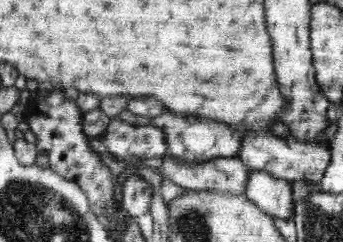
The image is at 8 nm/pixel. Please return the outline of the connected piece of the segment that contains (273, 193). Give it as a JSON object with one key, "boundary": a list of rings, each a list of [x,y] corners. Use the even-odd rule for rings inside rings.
{"boundary":[[[251,170],[247,198],[262,212],[271,217],[292,220],[295,215],[295,195],[290,184],[266,175],[266,172]]]}

